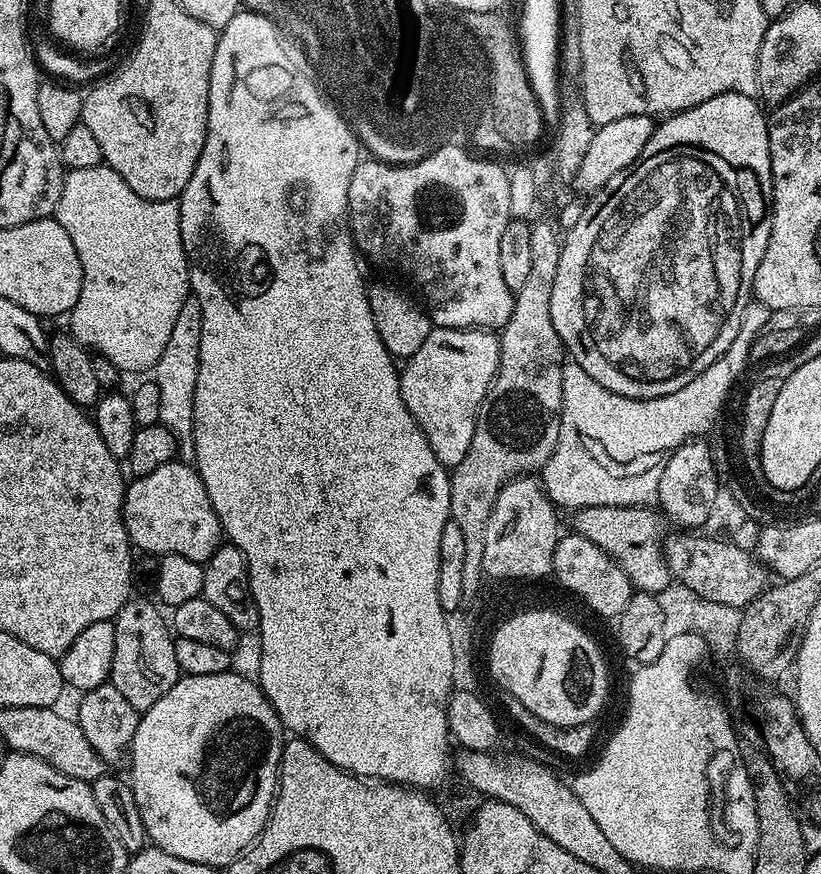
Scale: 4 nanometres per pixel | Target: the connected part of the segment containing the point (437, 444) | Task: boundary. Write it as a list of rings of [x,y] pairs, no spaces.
[[[437,328],[422,342],[422,347],[403,361],[400,373],[402,402],[418,422],[430,450],[451,470],[466,458],[478,410],[490,390],[500,361],[500,338],[487,328]]]

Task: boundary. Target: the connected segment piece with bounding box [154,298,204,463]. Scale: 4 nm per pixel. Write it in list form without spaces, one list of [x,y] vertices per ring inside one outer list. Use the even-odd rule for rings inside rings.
[[[190,298],[178,310],[178,318],[174,321],[174,330],[162,350],[162,358],[158,358],[154,369],[154,379],[158,386],[158,395],[162,401],[162,414],[160,423],[168,427],[174,434],[177,442],[177,457],[181,463],[193,463],[196,458],[196,447],[192,441],[192,427],[194,426],[194,390],[198,386],[198,366],[200,365],[200,343],[202,342],[202,306]]]

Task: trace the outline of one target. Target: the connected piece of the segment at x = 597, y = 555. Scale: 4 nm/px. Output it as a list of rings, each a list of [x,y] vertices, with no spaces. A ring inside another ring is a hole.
[[[575,534],[561,535],[556,543],[552,576],[566,591],[573,592],[586,607],[593,608],[600,616],[619,617],[634,591],[624,571],[607,554],[598,550],[594,542]]]

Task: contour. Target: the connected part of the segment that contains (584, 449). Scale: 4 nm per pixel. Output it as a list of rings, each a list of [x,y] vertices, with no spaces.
[[[753,299],[744,311],[742,326],[738,334],[734,334],[734,342],[730,342],[726,354],[706,366],[694,382],[686,382],[682,390],[658,398],[639,400],[614,394],[614,390],[606,390],[606,386],[594,382],[582,366],[565,363],[558,442],[542,469],[542,483],[548,499],[560,510],[586,506],[639,508],[655,505],[665,459],[674,449],[711,430],[728,400],[728,391],[749,363],[748,354],[771,314],[772,309]]]

